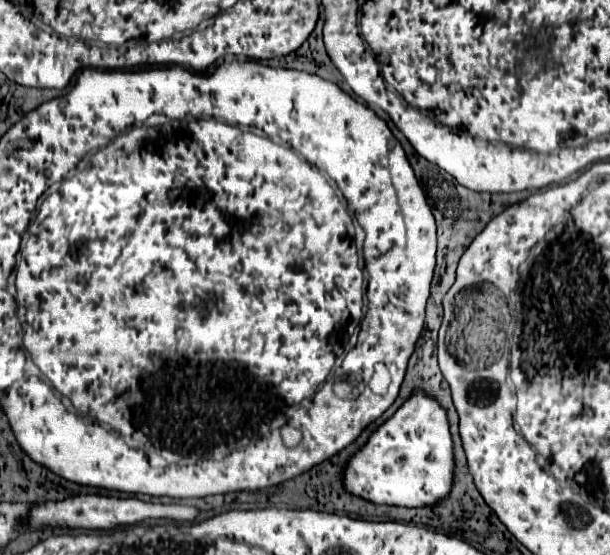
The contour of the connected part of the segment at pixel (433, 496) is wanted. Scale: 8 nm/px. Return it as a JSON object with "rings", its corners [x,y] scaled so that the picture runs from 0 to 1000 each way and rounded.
{"rings":[[[680,703],[677,714],[628,768],[621,768],[608,782],[605,796],[572,829],[566,847],[566,879],[575,890],[598,897],[611,908],[687,915],[687,912],[710,912],[720,897],[730,897],[739,879],[739,858],[743,858],[743,796],[730,739],[697,706]]]}

